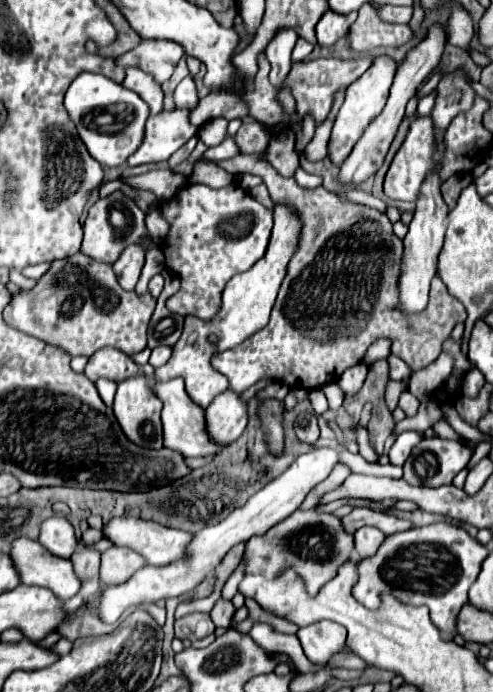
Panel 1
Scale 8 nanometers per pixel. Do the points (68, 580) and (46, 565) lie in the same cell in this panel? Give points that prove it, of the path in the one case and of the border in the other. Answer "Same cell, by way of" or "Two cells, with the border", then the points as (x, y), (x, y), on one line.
Same cell, by way of (57, 575)

